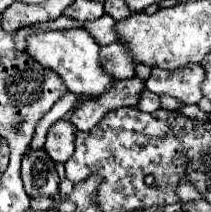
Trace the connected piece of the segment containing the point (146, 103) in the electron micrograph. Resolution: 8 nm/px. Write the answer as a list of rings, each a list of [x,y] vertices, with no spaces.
[[[144,89],[144,91],[142,91],[142,99],[140,99],[140,103],[136,105],[136,109],[140,109],[140,111],[148,111],[148,113],[152,113],[152,111],[156,111],[156,109],[160,109],[160,97],[158,97],[156,93],[152,93],[152,91],[148,91],[148,89]]]

